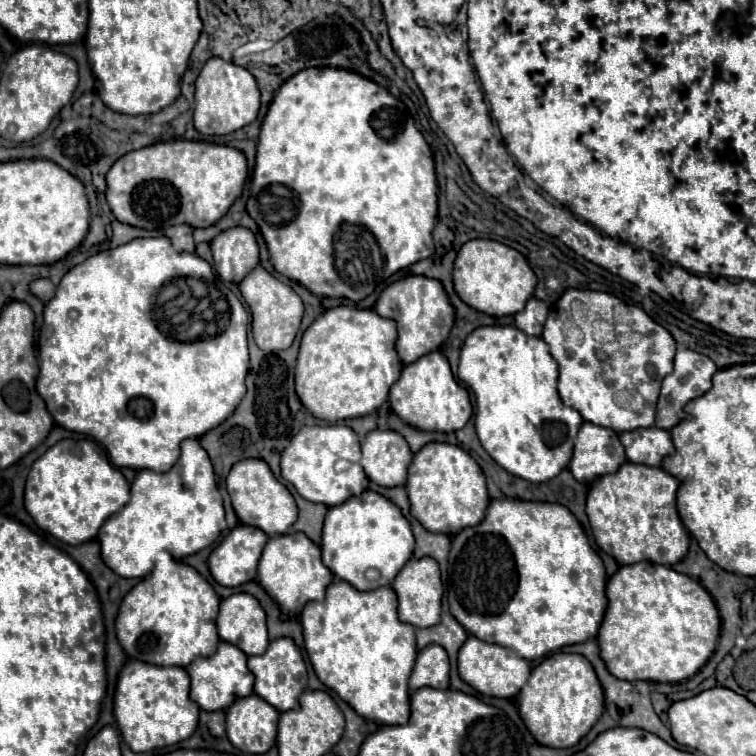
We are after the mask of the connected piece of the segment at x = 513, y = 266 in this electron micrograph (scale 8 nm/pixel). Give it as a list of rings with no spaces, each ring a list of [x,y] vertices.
[[[469,240],[461,246],[455,258],[453,284],[459,298],[471,308],[489,316],[507,316],[523,310],[523,304],[533,296],[537,278],[525,256],[497,240]]]

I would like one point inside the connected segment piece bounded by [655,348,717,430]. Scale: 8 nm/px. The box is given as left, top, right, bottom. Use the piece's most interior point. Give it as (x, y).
(691, 377)

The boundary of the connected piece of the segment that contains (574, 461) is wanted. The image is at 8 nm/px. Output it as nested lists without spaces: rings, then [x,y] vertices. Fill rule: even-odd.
[[[583,422],[575,438],[569,470],[579,482],[591,484],[599,476],[617,472],[625,460],[625,450],[617,432],[591,422]]]

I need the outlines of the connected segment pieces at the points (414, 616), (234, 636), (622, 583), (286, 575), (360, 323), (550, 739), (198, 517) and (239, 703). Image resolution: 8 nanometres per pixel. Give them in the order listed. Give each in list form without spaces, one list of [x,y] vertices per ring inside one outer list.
[[[431,556],[425,558],[411,558],[397,578],[393,580],[393,590],[397,592],[399,598],[399,620],[407,622],[411,626],[427,628],[439,624],[439,614],[441,614],[441,596],[443,596],[443,584],[441,584],[441,572],[437,560],[431,560]]]
[[[237,592],[221,600],[217,632],[221,640],[239,646],[247,656],[263,654],[269,644],[265,610],[259,600],[247,592]]]
[[[665,564],[621,566],[607,582],[607,610],[597,634],[601,658],[621,680],[683,682],[713,654],[719,640],[719,610],[709,592],[691,576]]]
[[[303,532],[271,536],[267,540],[267,548],[263,548],[263,556],[259,558],[257,574],[261,586],[269,596],[277,600],[277,604],[287,614],[299,614],[311,600],[321,602],[325,596],[325,588],[333,582],[333,572],[321,560],[321,548],[313,544]]]
[[[337,306],[323,312],[303,332],[297,356],[295,388],[303,406],[327,422],[375,412],[387,400],[389,388],[403,368],[395,340],[395,320],[387,320],[375,310]]]
[[[557,652],[533,668],[529,682],[517,696],[517,708],[525,726],[539,744],[569,748],[575,746],[601,716],[603,688],[595,676],[595,670],[587,664],[587,660],[583,660],[583,656]]]
[[[187,438],[171,470],[137,472],[131,484],[131,500],[101,526],[97,540],[101,542],[103,560],[111,570],[123,578],[141,578],[149,574],[159,552],[165,550],[181,560],[213,544],[223,528],[227,528],[227,522],[223,500],[215,484],[213,464],[199,440]]]
[[[255,694],[237,698],[227,708],[227,736],[247,754],[265,754],[275,744],[277,720],[279,712],[263,698]]]

